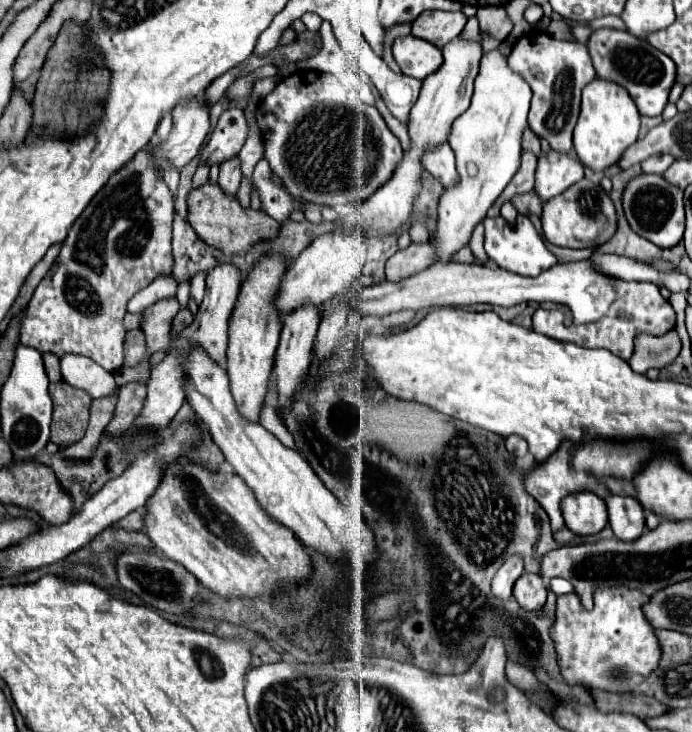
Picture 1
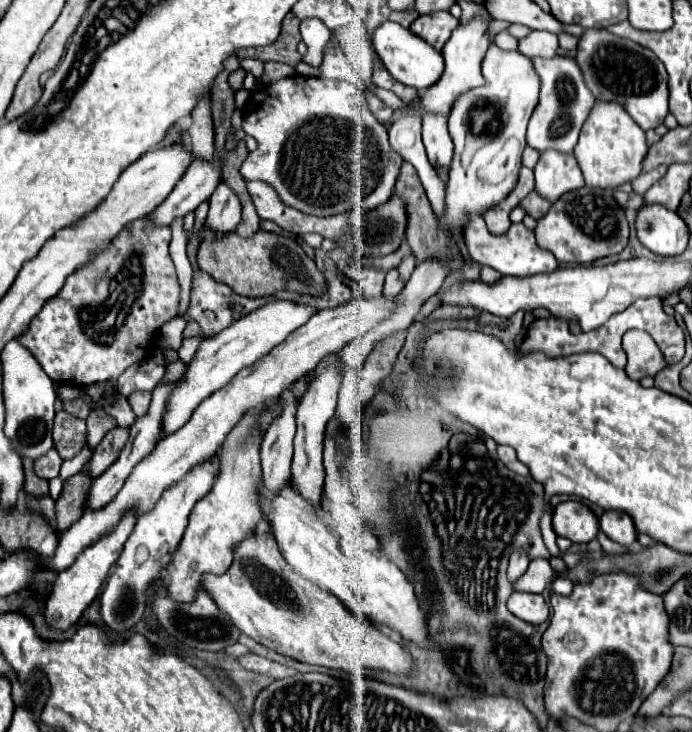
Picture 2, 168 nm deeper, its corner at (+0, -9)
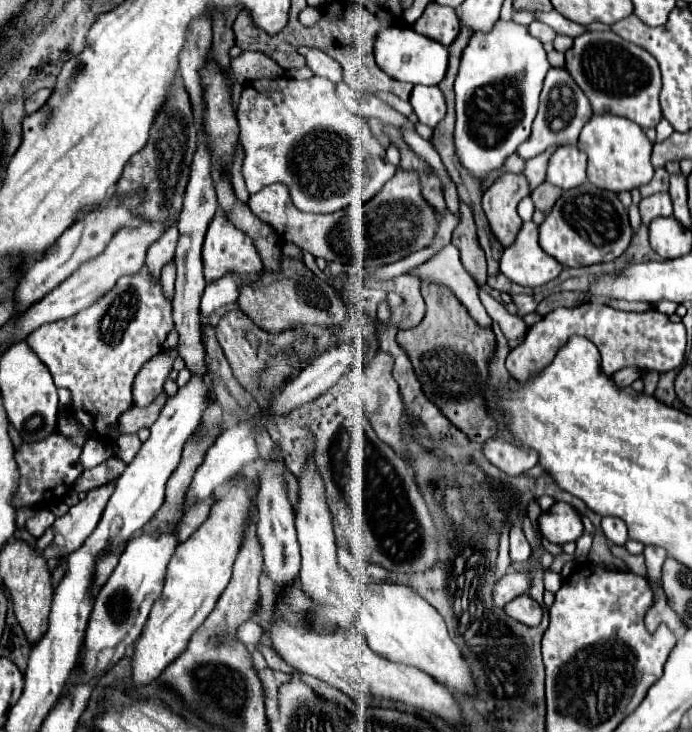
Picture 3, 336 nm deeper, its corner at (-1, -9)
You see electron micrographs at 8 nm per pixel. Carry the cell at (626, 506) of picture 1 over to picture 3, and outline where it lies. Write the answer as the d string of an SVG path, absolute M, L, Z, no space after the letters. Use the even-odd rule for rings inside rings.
M609 516L603 518L601 528L603 528L603 534L607 536L607 540L611 540L613 544L623 546L627 542L627 526L619 518L609 518Z

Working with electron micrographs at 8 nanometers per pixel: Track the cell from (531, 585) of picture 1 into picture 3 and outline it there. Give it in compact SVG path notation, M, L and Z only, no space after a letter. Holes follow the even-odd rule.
M521 594L513 602L507 602L505 612L525 626L537 626L543 616L541 606L529 594Z

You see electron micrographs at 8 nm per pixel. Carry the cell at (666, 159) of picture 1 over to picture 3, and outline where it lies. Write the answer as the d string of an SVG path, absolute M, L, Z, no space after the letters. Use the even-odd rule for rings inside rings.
M657 168L657 170L655 170L653 180L651 180L649 184L641 186L641 188L639 188L639 192L641 192L641 196L645 198L645 196L659 194L659 192L667 192L667 188L669 188L669 174L667 174L667 170L665 170L665 168Z

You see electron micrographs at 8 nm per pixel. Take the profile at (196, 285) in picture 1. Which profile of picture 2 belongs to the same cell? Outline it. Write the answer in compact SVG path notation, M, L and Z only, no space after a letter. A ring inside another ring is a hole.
M200 337L183 338L177 354L184 364L188 365L191 362L202 340Z

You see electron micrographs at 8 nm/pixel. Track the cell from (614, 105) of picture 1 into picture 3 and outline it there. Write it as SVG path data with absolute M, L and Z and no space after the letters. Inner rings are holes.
M595 114L581 130L577 146L589 156L587 180L601 190L613 190L613 192L633 190L647 184L653 178L653 166L651 166L653 144L645 136L645 132L627 118L613 114Z

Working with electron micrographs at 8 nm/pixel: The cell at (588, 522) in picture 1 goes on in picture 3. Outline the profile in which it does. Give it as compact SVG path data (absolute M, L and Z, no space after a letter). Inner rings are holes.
M555 502L547 512L537 520L537 530L541 538L547 538L551 544L575 542L583 534L583 524L575 508L567 502Z

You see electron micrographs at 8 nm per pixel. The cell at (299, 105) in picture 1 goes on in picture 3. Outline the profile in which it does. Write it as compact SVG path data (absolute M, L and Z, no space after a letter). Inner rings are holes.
M313 76L309 80L293 78L263 78L245 84L241 100L237 106L237 118L241 128L241 144L245 148L243 160L243 178L249 194L259 192L261 188L283 182L289 186L293 204L301 212L313 214L331 214L343 210L351 202L371 200L387 180L393 178L395 166L385 160L383 146L373 138L367 122L339 102L337 86L327 78Z

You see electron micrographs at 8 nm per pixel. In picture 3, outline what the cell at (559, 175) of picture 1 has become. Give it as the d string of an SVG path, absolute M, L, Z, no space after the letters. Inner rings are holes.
M561 146L549 160L547 182L561 190L577 188L585 182L587 156L577 146Z

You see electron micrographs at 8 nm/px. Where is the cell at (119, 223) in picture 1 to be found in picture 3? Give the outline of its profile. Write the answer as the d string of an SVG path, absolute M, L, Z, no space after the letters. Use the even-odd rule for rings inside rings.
M143 268L137 276L119 278L113 290L79 314L39 326L27 336L27 344L49 368L55 386L71 392L71 414L85 426L85 434L115 442L121 432L111 432L111 428L119 426L119 416L133 406L131 386L135 374L161 352L171 330L171 302L165 300L161 284L153 284Z

